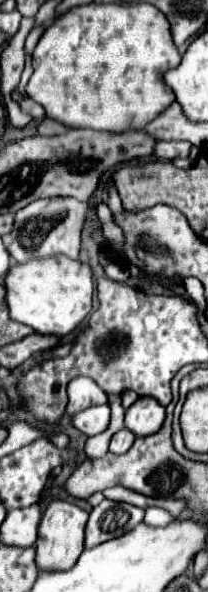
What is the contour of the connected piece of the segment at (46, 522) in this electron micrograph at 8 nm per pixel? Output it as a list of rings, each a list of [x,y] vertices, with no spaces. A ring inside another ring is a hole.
[[[55,498],[47,506],[41,524],[39,524],[39,538],[35,542],[37,550],[37,568],[39,570],[67,570],[73,566],[83,552],[83,530],[87,524],[87,512],[67,500]]]

